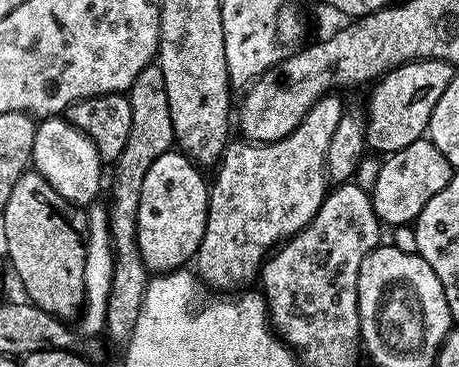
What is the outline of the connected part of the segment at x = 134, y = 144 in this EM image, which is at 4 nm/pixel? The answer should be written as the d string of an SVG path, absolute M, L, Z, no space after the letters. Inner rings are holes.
M157 65L143 69L128 90L131 102L131 133L123 148L123 154L115 161L113 172L113 197L107 201L109 214L110 242L113 246L113 277L111 278L110 297L107 298L104 335L109 335L113 344L128 345L135 330L135 322L141 313L145 287L149 284L151 273L145 267L139 254L137 241L137 215L139 214L139 194L143 190L143 178L151 170L151 162L168 152L174 145L171 126L170 107L167 105L166 82Z

